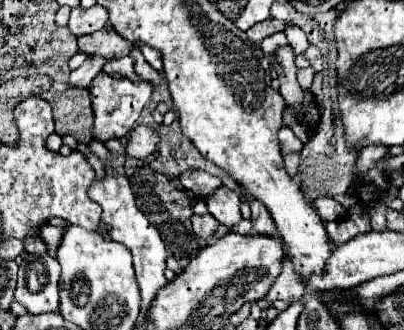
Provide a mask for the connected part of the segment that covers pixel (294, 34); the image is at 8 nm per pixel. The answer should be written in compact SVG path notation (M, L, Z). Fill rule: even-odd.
M287 25L287 29L285 29L285 35L287 35L287 39L289 39L289 45L293 47L293 51L295 51L295 55L301 55L307 47L309 47L309 41L307 41L307 37L305 37L305 31L301 29L301 27L297 27L297 25Z

